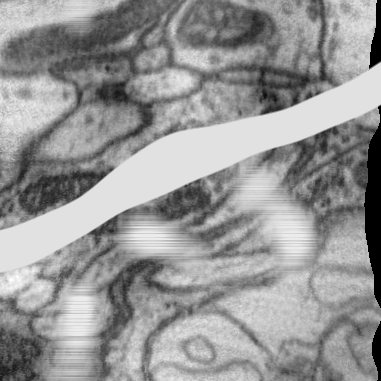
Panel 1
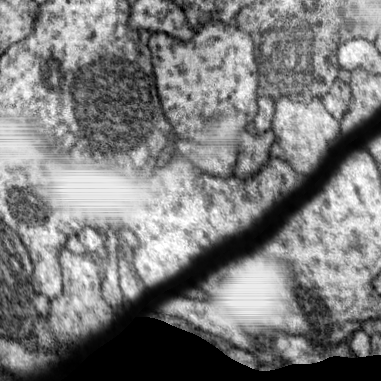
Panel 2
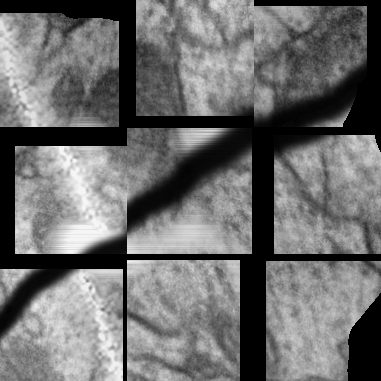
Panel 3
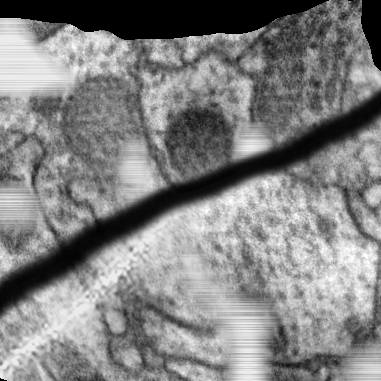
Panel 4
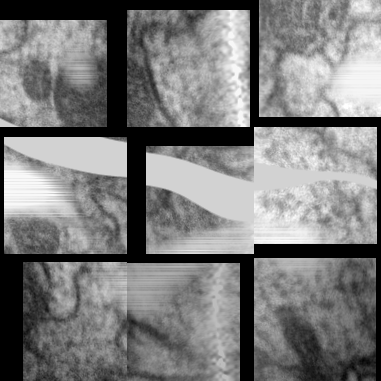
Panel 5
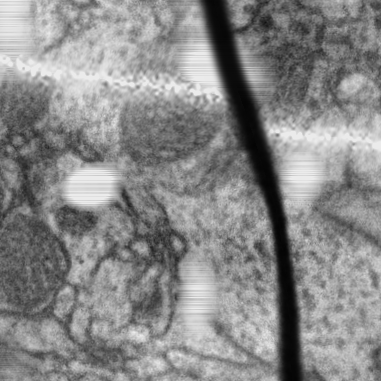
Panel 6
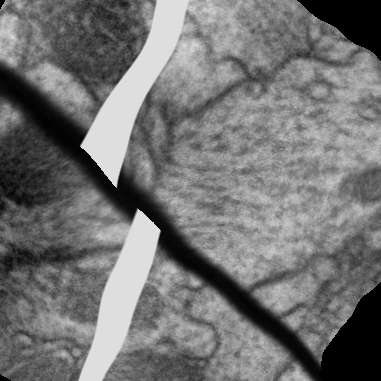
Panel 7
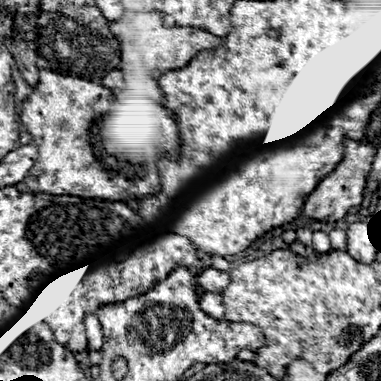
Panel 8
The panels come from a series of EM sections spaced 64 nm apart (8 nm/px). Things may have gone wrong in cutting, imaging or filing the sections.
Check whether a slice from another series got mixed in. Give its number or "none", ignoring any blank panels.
1

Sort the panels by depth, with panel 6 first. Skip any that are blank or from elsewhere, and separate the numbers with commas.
6, 2, 5, 7, 8, 3, 4

